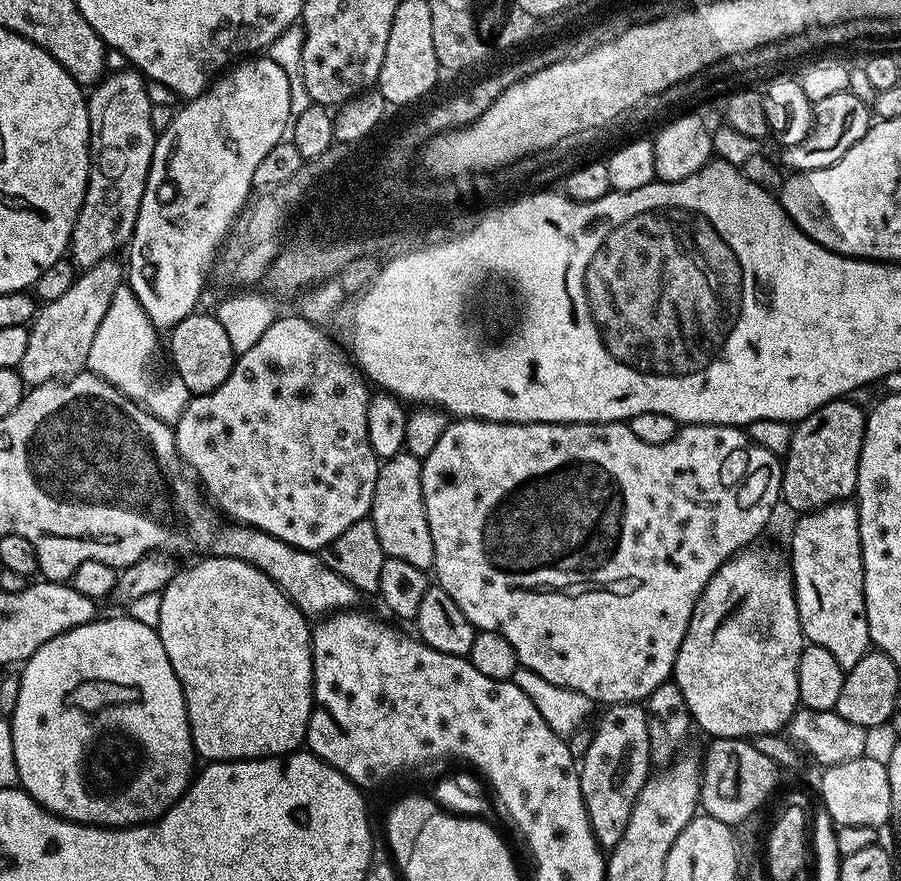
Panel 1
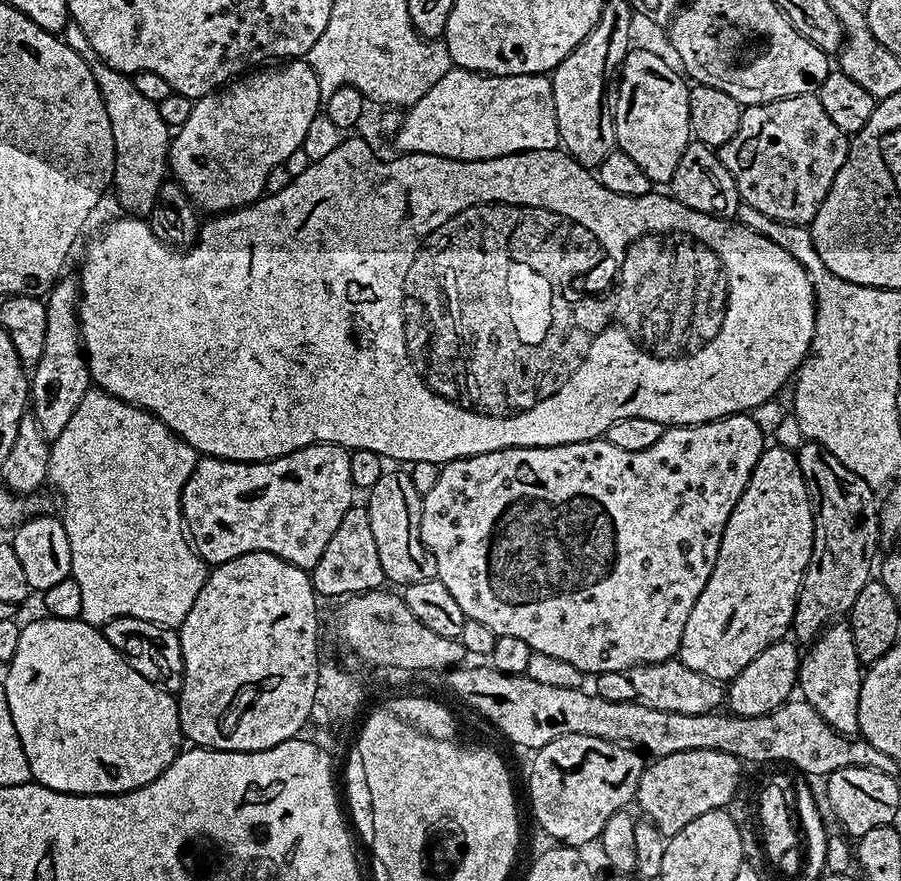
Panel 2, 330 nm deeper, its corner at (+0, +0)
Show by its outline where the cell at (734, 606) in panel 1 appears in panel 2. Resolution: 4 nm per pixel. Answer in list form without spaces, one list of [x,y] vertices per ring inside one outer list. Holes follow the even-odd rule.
[[[765,447],[760,453],[754,470],[750,474],[750,482],[744,485],[742,498],[736,500],[736,507],[729,511],[728,520],[722,526],[720,549],[712,561],[710,578],[704,581],[702,594],[698,594],[698,602],[694,602],[694,610],[690,610],[690,618],[686,618],[686,630],[682,630],[682,642],[680,643],[678,659],[688,666],[690,670],[697,671],[698,674],[706,674],[706,678],[730,682],[739,672],[746,670],[746,666],[750,666],[750,662],[754,662],[754,658],[758,658],[758,654],[762,654],[762,650],[766,650],[766,646],[785,639],[792,627],[798,590],[800,589],[800,583],[804,577],[806,566],[810,562],[813,538],[812,500],[808,497],[808,487],[802,478],[802,470],[796,461],[796,452],[788,448]]]

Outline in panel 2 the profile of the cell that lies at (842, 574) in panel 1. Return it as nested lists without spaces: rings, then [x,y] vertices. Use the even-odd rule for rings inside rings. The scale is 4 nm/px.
[[[833,622],[807,645],[800,662],[798,692],[802,700],[821,715],[832,729],[855,737],[860,731],[858,706],[864,672],[854,646],[854,634],[847,622]]]

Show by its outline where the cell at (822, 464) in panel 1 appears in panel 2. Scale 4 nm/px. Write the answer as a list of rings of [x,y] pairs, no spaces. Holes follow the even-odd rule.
[[[804,442],[801,445],[796,461],[812,500],[814,538],[810,562],[798,590],[791,631],[794,636],[796,632],[797,641],[811,642],[829,624],[839,621],[850,611],[854,598],[858,598],[858,590],[873,579],[876,543],[882,540],[882,533],[878,500],[872,497],[874,489],[862,482],[858,474],[846,470],[846,466],[821,444]]]

